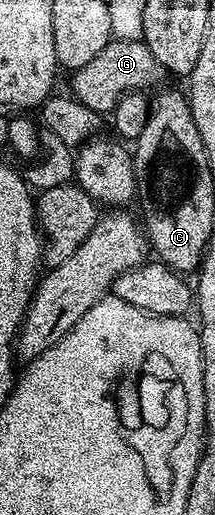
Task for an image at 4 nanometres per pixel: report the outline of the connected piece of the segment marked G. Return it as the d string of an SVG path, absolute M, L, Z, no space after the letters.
M113 38L87 66L74 70L72 77L72 96L98 115L109 115L124 94L147 91L149 87L158 88L163 83L161 81L166 80L167 74L144 40Z

